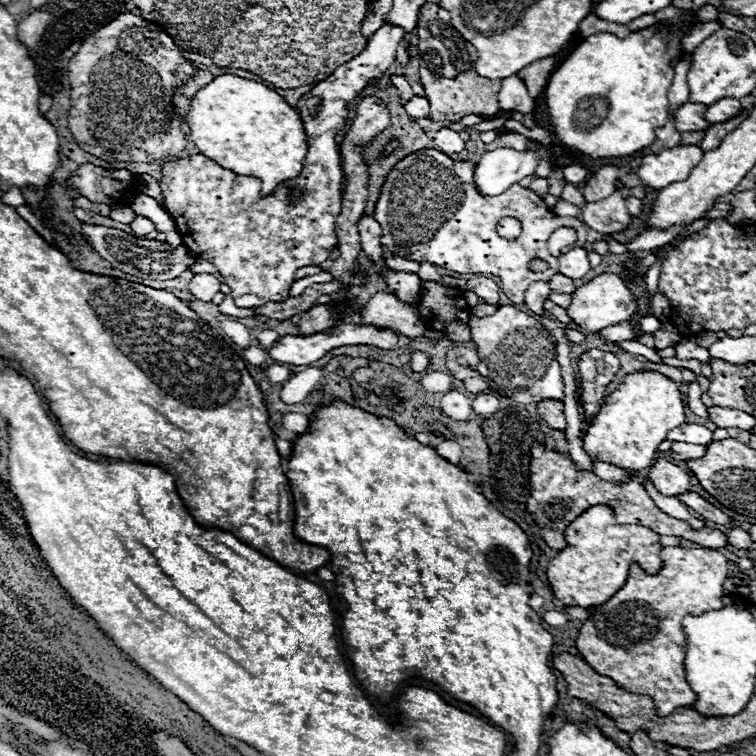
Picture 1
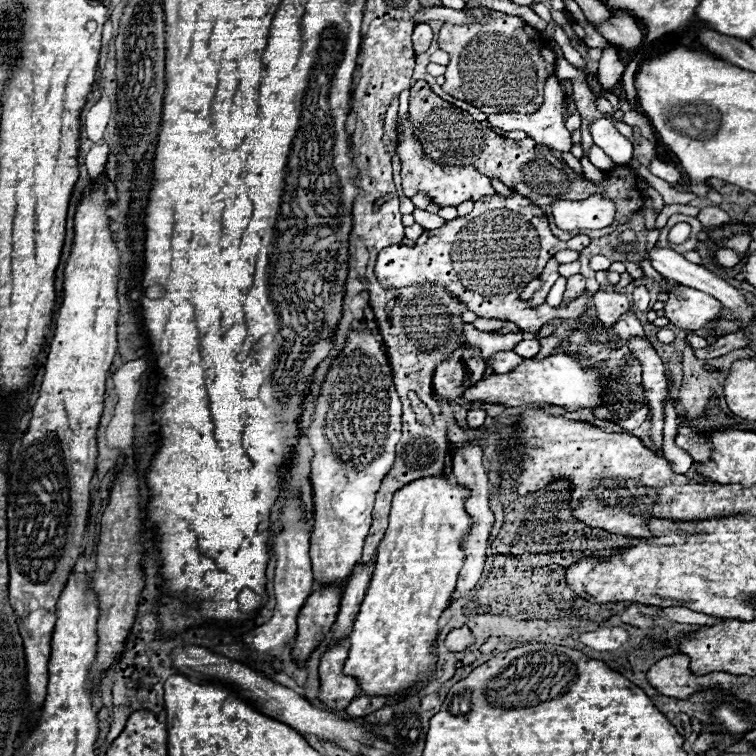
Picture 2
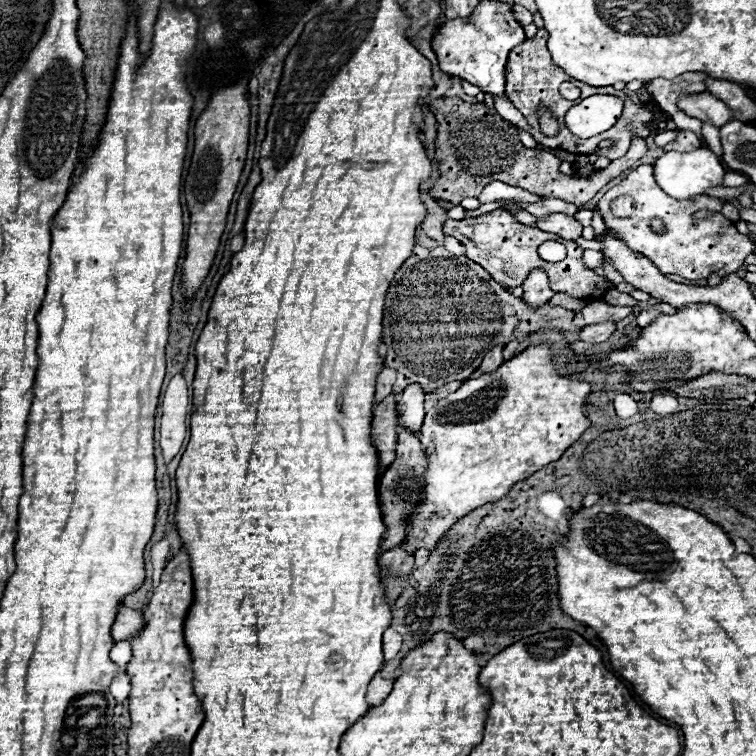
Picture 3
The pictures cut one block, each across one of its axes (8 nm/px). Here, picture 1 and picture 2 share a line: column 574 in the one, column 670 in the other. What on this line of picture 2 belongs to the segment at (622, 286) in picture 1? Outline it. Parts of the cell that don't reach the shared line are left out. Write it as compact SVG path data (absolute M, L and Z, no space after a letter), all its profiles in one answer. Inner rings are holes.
M688 286L672 288L668 292L668 300L664 302L664 316L670 320L670 324L682 330L714 326L720 314L722 304L716 298Z

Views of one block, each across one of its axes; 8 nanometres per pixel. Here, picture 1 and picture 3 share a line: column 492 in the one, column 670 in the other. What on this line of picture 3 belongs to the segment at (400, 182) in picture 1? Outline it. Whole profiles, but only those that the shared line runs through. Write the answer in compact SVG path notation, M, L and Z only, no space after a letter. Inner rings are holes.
M642 164L636 170L632 170L628 178L624 178L620 184L606 192L599 200L598 208L604 216L606 226L612 232L616 232L634 252L644 254L648 260L652 260L664 276L676 274L686 280L704 280L720 272L722 268L726 268L726 276L736 272L744 264L744 258L754 252L754 242L748 236L740 234L732 220L720 214L722 204L724 202L721 199L708 195L698 195L686 200L672 198L664 194L654 182L652 166ZM620 196L630 196L634 200L634 212L640 208L640 218L632 218L632 216L618 218L612 214L610 204ZM698 210L710 210L714 214L710 218L694 218ZM652 218L664 220L666 224L664 234L654 234L648 228L648 222Z

